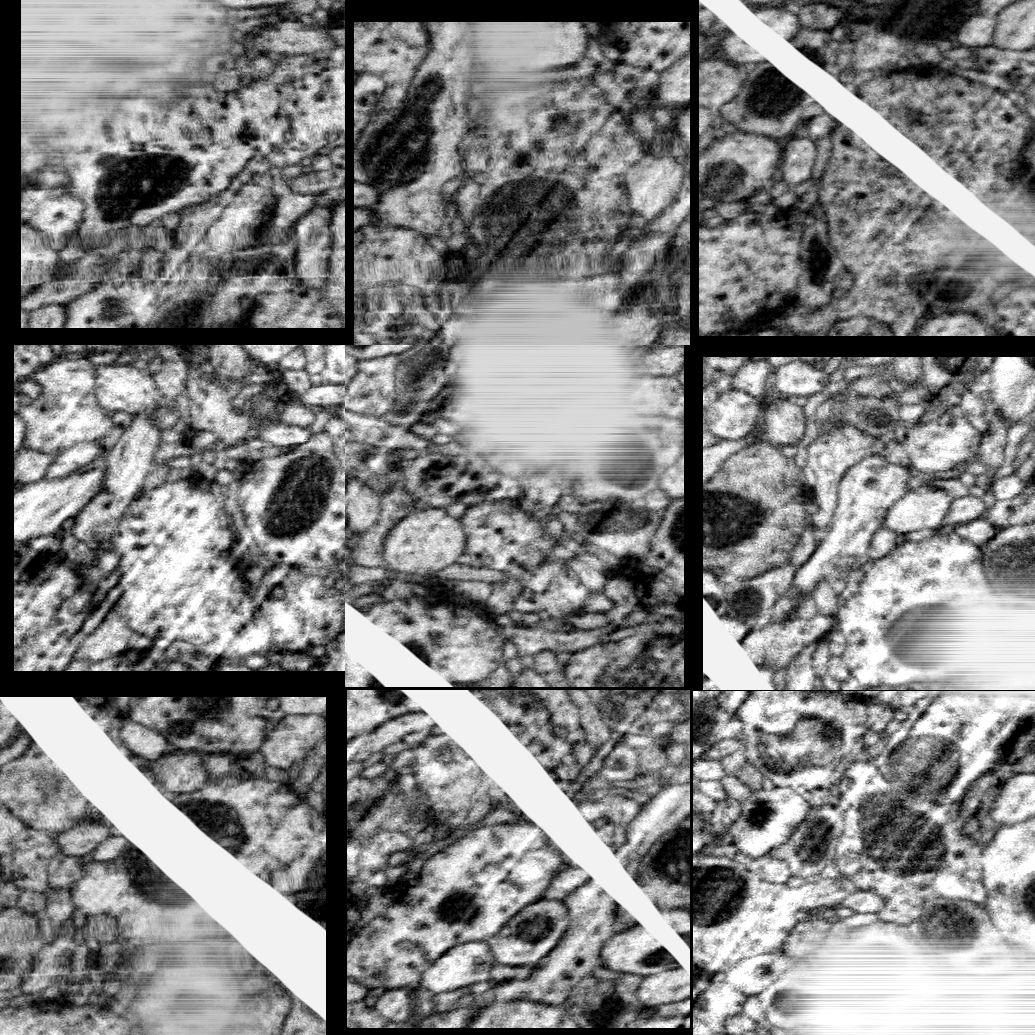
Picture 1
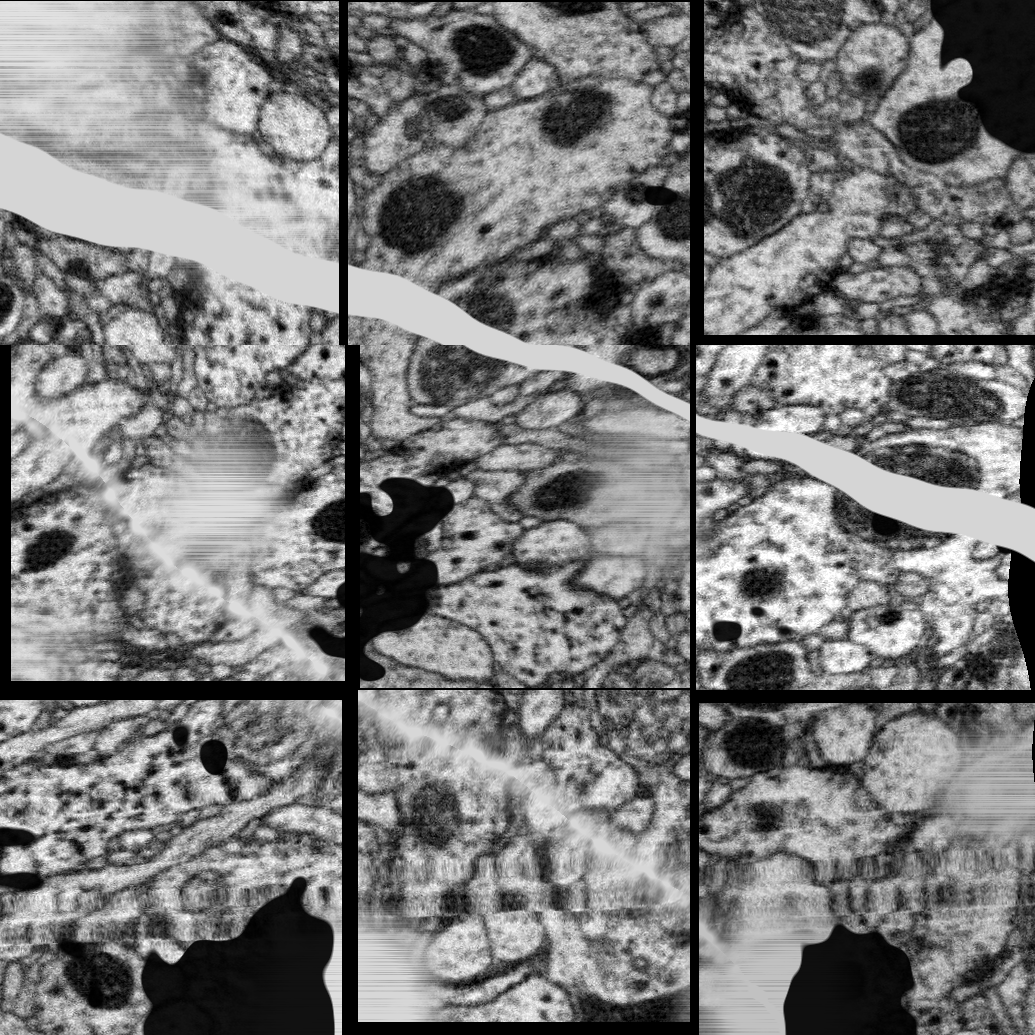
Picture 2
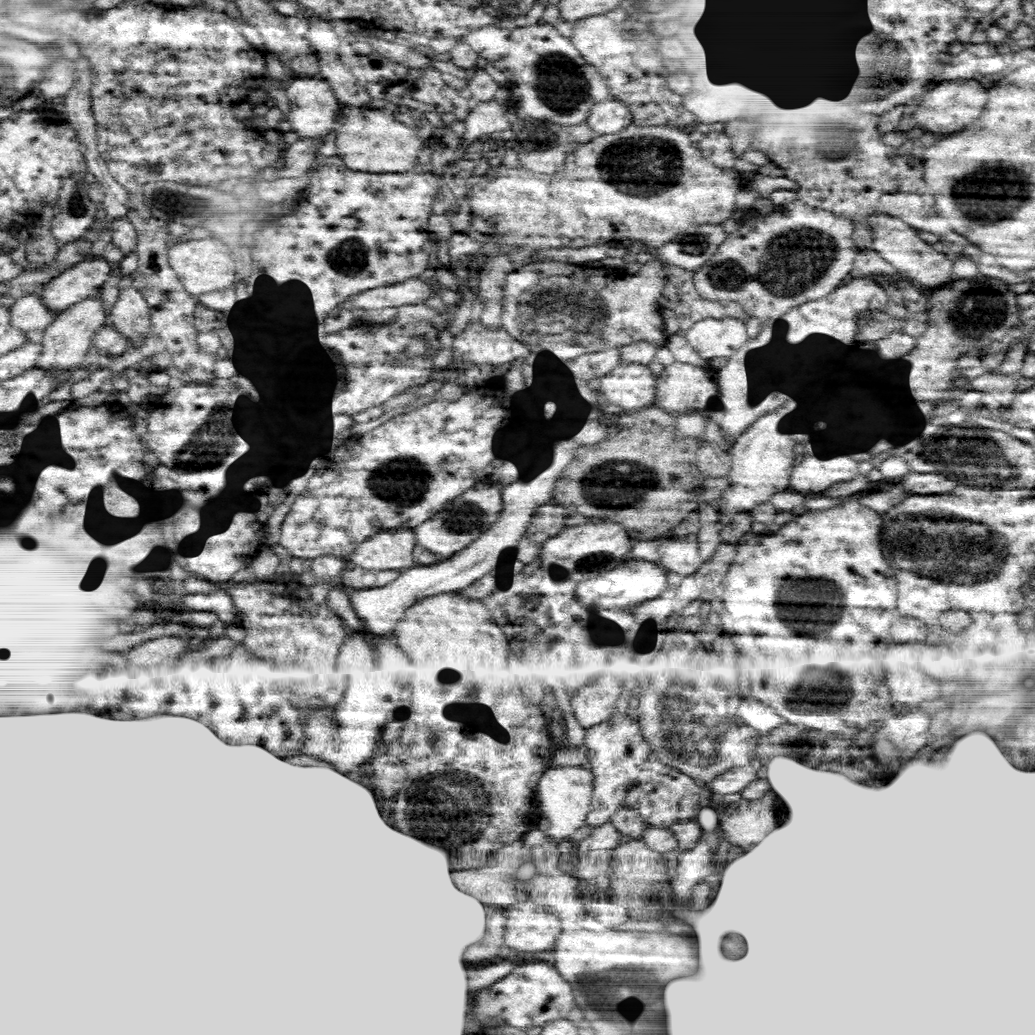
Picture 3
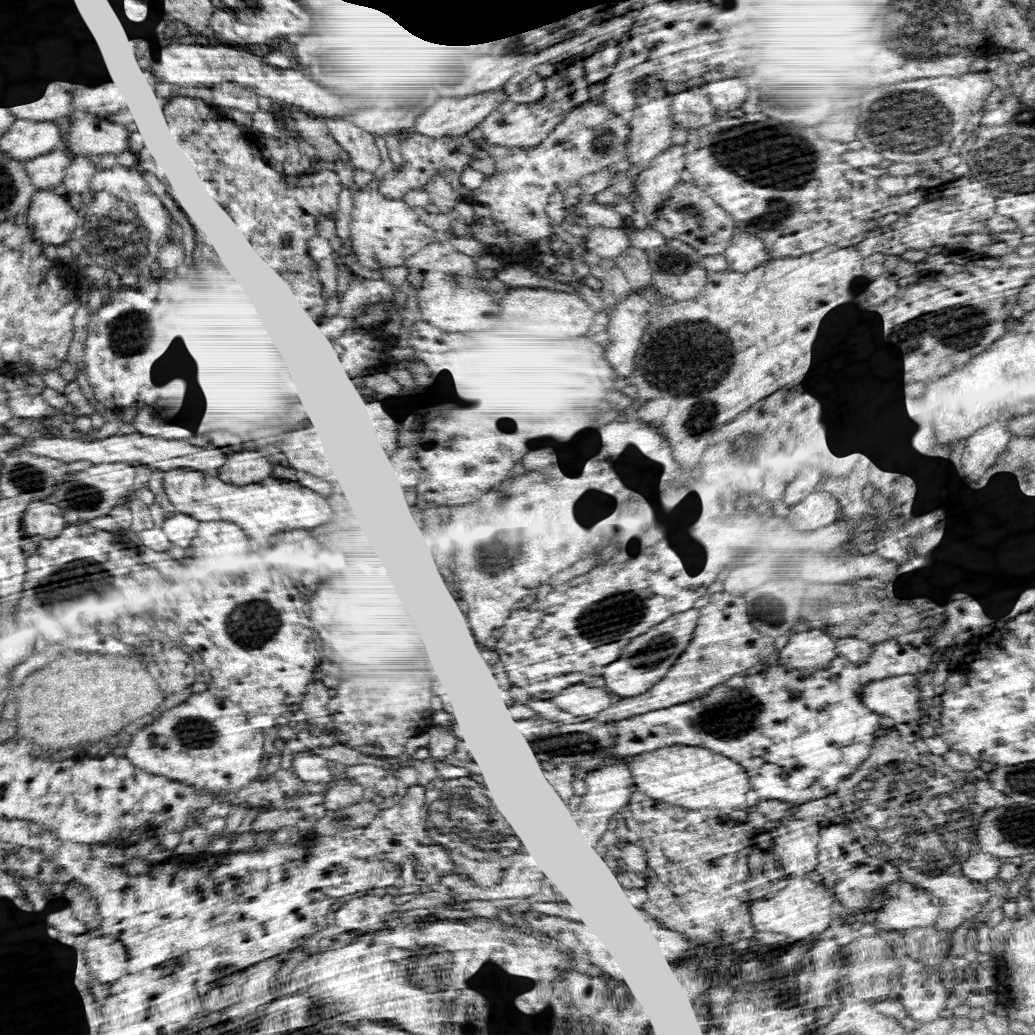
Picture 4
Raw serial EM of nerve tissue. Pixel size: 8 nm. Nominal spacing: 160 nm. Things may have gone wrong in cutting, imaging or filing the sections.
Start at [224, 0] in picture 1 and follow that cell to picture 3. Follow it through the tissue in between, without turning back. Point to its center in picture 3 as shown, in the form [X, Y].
[223, 603]

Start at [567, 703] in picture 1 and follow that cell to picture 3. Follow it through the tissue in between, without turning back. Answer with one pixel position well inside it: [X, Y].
[481, 348]

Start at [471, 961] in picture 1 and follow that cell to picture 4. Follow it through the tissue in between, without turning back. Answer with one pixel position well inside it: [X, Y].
[579, 701]

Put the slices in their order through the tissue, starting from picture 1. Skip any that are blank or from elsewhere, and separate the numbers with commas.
1, 3, 2, 4

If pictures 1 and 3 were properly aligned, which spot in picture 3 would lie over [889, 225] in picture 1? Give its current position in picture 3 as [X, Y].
[146, 139]

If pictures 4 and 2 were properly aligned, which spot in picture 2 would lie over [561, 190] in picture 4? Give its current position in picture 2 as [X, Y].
[357, 17]

